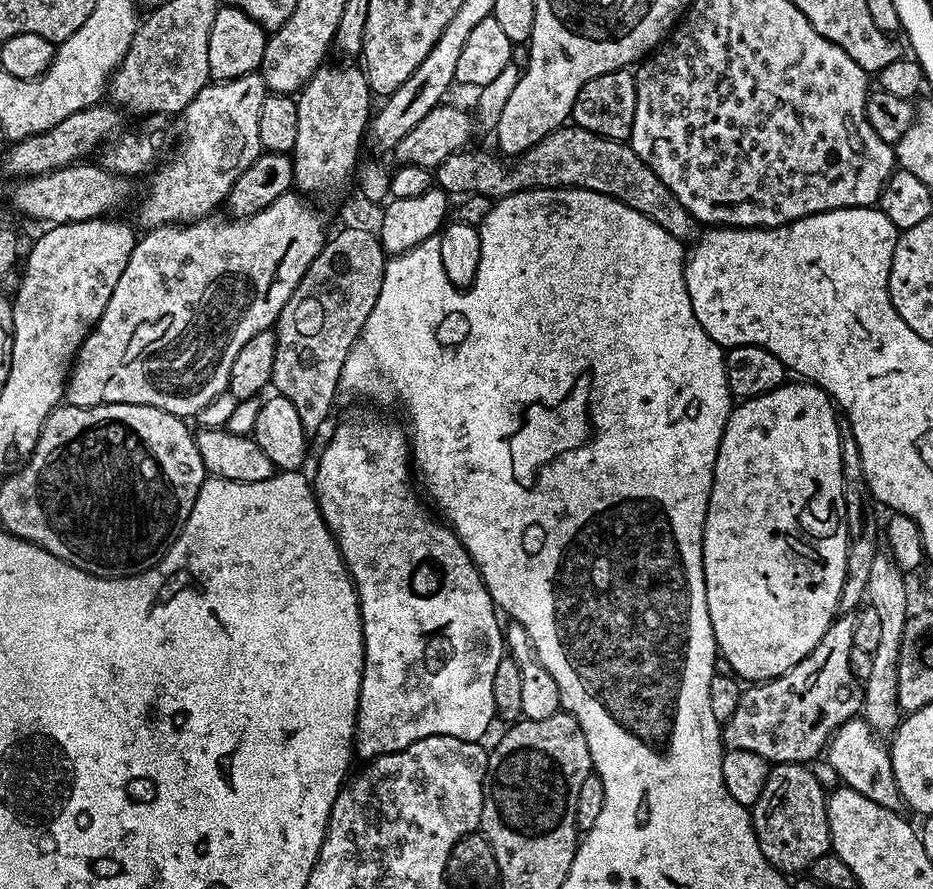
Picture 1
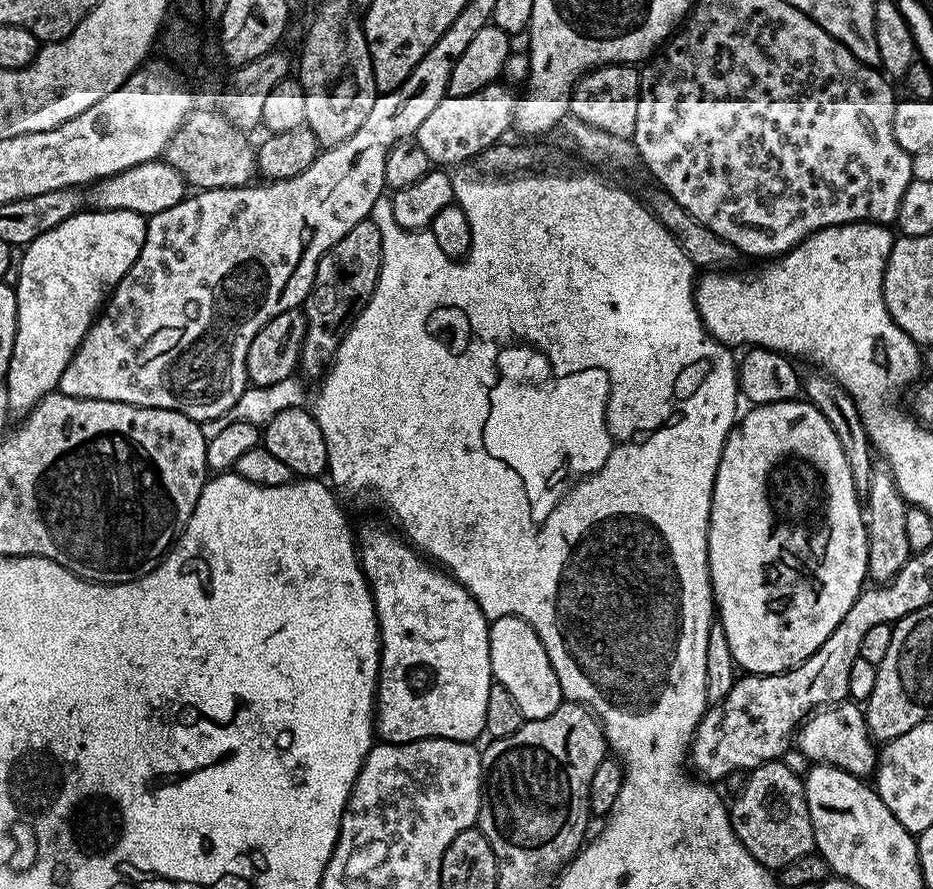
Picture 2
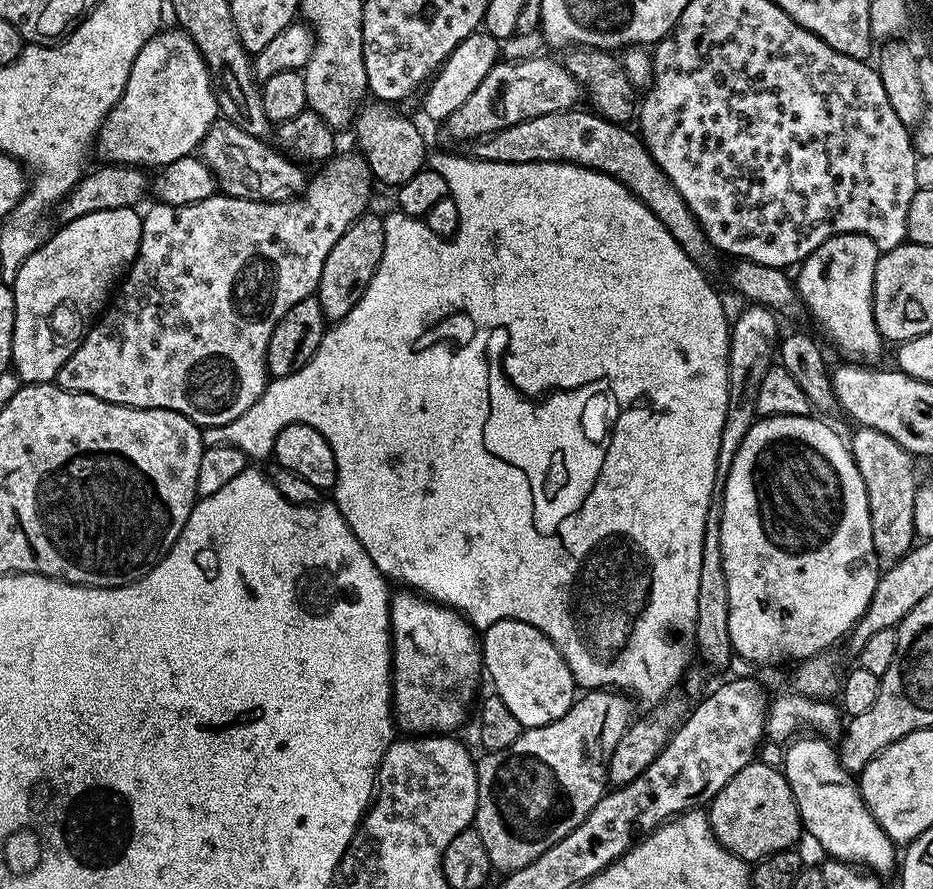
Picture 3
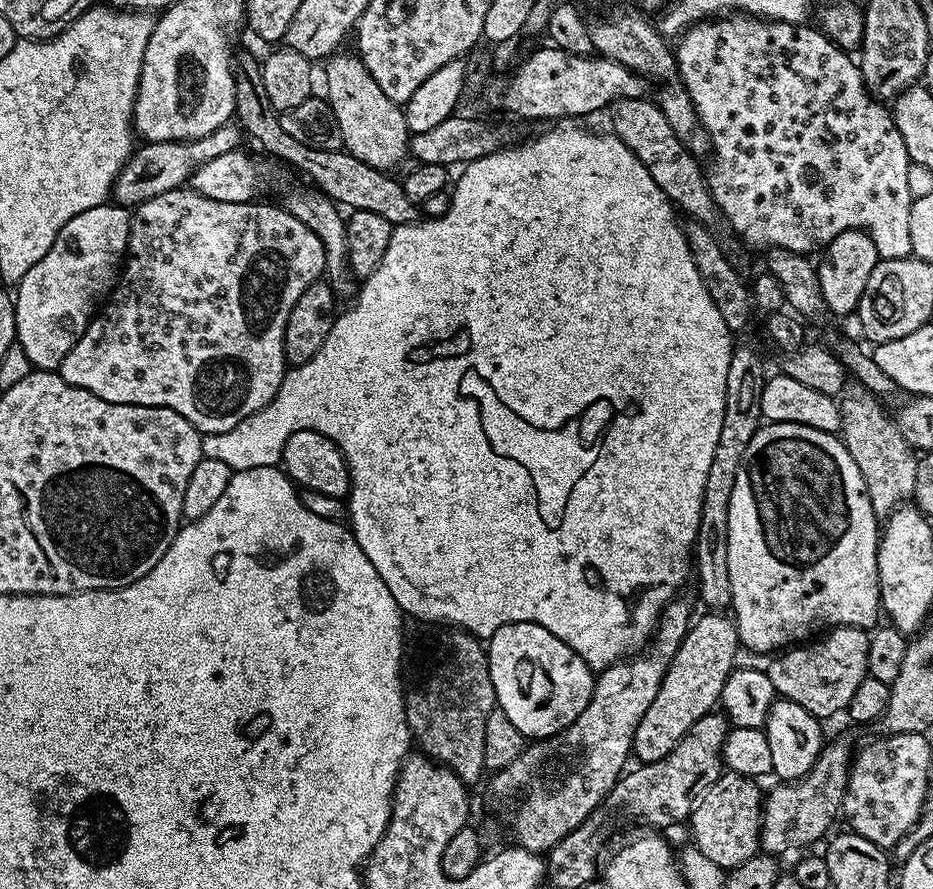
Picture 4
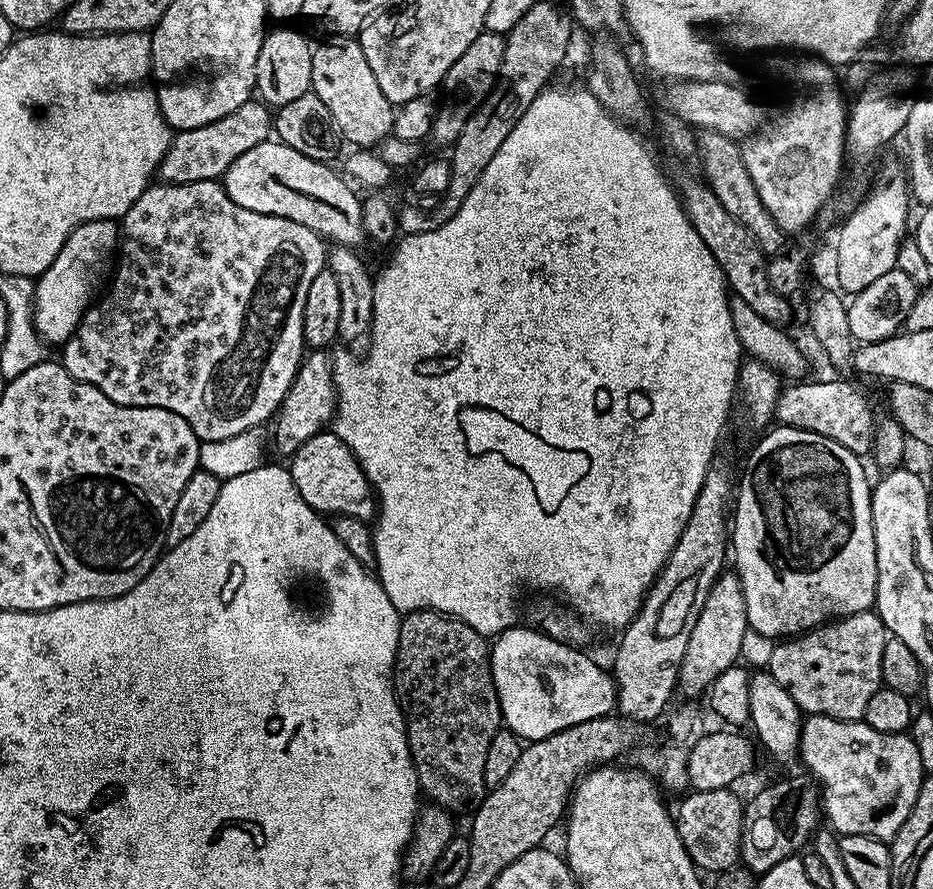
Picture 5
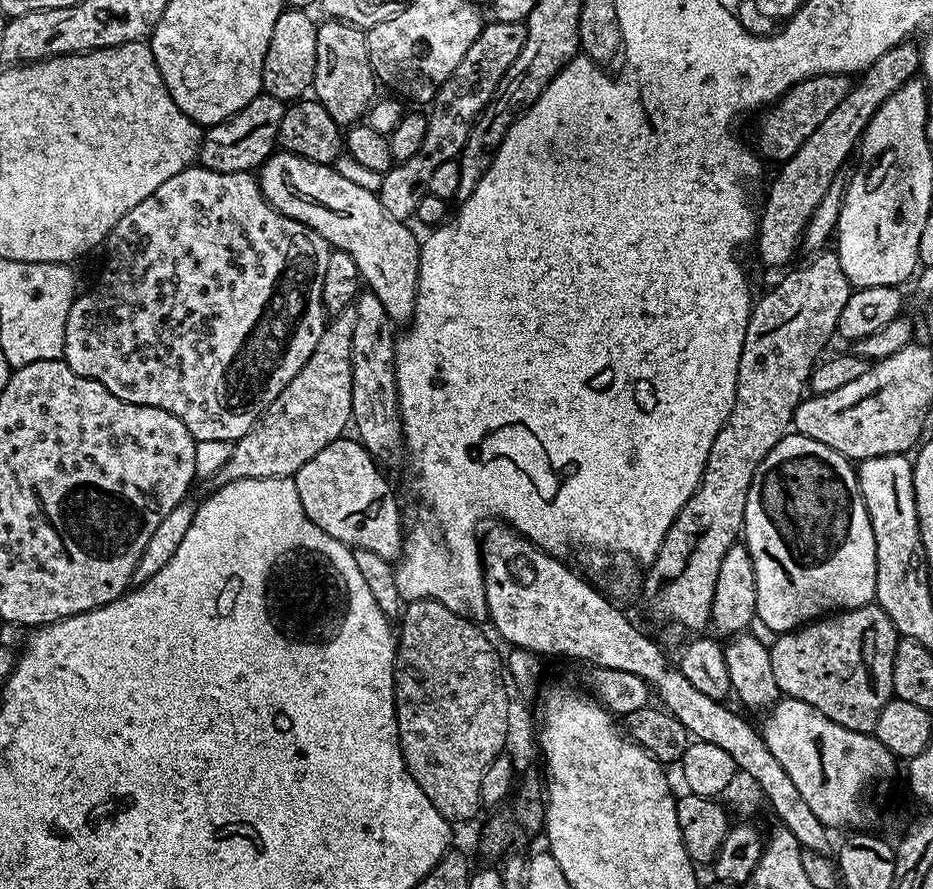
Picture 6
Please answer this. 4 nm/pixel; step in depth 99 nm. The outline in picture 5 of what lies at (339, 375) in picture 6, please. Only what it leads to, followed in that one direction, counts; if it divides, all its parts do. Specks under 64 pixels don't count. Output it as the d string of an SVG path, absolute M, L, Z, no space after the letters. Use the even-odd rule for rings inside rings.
M312 350L300 362L294 382L284 396L271 425L270 440L276 443L278 451L284 458L306 442L306 438L314 438L314 434L325 431L333 423L336 414L336 387L332 377L332 356L324 350Z

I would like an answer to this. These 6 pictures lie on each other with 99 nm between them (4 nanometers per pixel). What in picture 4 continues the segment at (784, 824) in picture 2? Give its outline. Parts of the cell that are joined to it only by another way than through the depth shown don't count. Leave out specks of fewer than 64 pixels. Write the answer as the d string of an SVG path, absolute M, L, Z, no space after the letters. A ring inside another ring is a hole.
M725 771L702 794L702 798L692 807L690 825L692 824L691 843L699 848L710 862L718 867L731 870L742 866L744 862L761 851L760 820L764 816L762 807L762 788L755 779L740 776L736 772Z

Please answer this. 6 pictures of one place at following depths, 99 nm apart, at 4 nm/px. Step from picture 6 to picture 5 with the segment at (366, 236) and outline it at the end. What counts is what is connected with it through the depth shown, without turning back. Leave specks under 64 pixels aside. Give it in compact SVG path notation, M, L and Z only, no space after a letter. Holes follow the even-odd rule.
M269 138L253 149L246 150L246 154L242 154L233 162L224 171L222 183L228 197L246 210L254 210L263 216L277 216L290 222L298 222L301 228L315 232L317 236L333 245L356 248L366 240L362 222L362 200L359 195L356 197L355 190L350 186L352 184L339 172L340 177L332 167L331 163L306 158L306 154L298 154L298 150L280 143L275 138Z

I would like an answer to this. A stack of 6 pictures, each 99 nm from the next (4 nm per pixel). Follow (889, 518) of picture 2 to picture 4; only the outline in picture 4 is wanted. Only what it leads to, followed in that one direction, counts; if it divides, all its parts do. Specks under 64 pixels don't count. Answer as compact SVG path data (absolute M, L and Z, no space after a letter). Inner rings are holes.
M855 382L844 385L838 397L842 413L842 439L854 466L866 482L870 506L877 518L887 518L894 509L912 500L917 453L900 433L895 419L880 409L881 401L866 386Z

